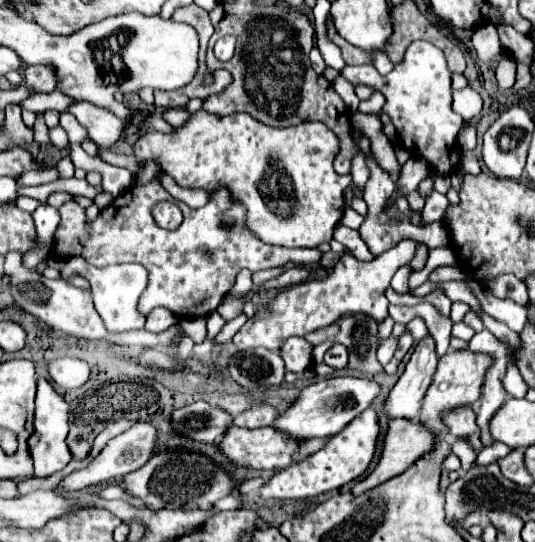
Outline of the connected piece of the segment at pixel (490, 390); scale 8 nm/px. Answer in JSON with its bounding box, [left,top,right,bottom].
[477,354,509,446]

